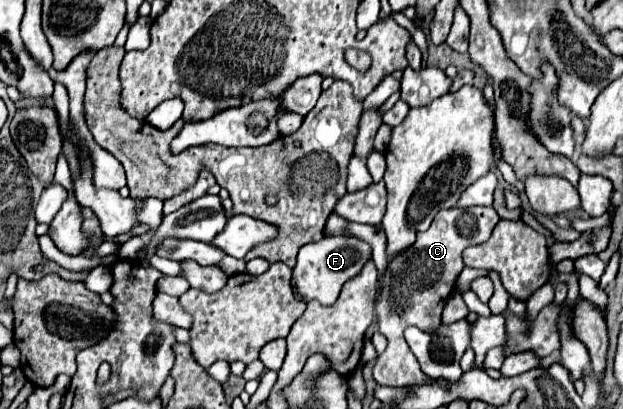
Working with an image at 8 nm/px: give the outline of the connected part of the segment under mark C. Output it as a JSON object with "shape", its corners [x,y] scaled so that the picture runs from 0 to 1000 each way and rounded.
{"shape":[[[793,506],[713,511],[697,531],[687,565],[668,575],[668,594],[655,614],[623,643],[623,658],[613,677],[613,711],[604,736],[607,804],[623,834],[620,858],[604,873],[597,902],[600,932],[607,941],[652,946],[658,936],[677,936],[677,927],[687,927],[684,917],[677,917],[671,883],[665,883],[665,868],[648,834],[648,804],[668,795],[671,804],[693,809],[693,800],[703,800],[709,790],[709,751],[716,746],[716,731],[729,711],[729,692],[745,658],[742,614],[754,599],[777,594],[790,575],[790,560],[799,540],[803,531]]]}

